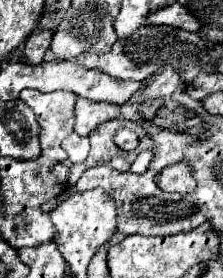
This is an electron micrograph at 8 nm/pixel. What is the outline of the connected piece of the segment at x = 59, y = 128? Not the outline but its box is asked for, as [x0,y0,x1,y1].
[20,90,76,162]

